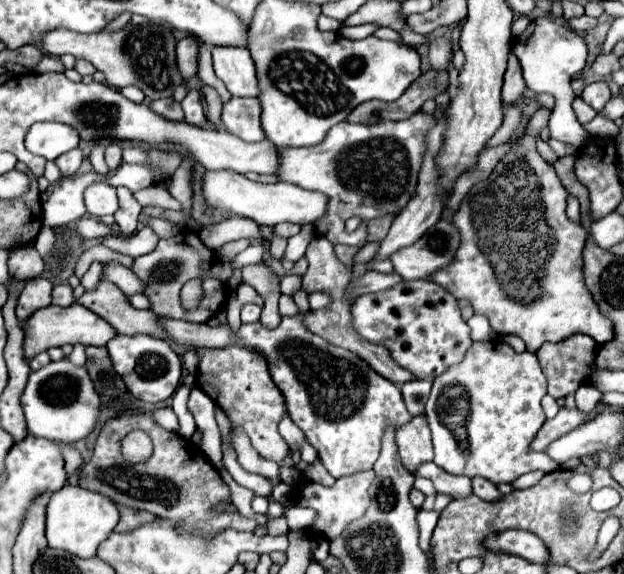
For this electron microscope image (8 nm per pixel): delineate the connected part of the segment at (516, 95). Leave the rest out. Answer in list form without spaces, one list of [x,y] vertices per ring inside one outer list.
[[[508,54],[508,70],[504,76],[504,86],[502,86],[502,100],[504,104],[516,104],[526,90],[524,78],[522,78],[522,66],[516,60],[516,54]]]

